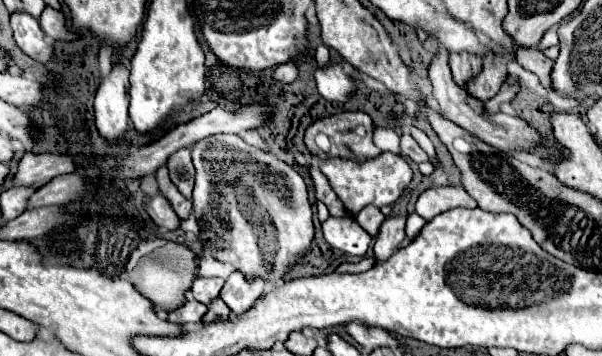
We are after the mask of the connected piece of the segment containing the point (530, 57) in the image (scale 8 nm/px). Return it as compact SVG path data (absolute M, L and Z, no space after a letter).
M532 47L532 49L526 49L526 51L518 49L516 51L516 61L524 69L532 71L534 75L538 75L538 79L540 79L540 83L542 83L544 89L552 91L552 79L550 79L550 73L552 73L552 67L554 67L552 59L548 59L544 53L540 53L540 51L536 51Z

